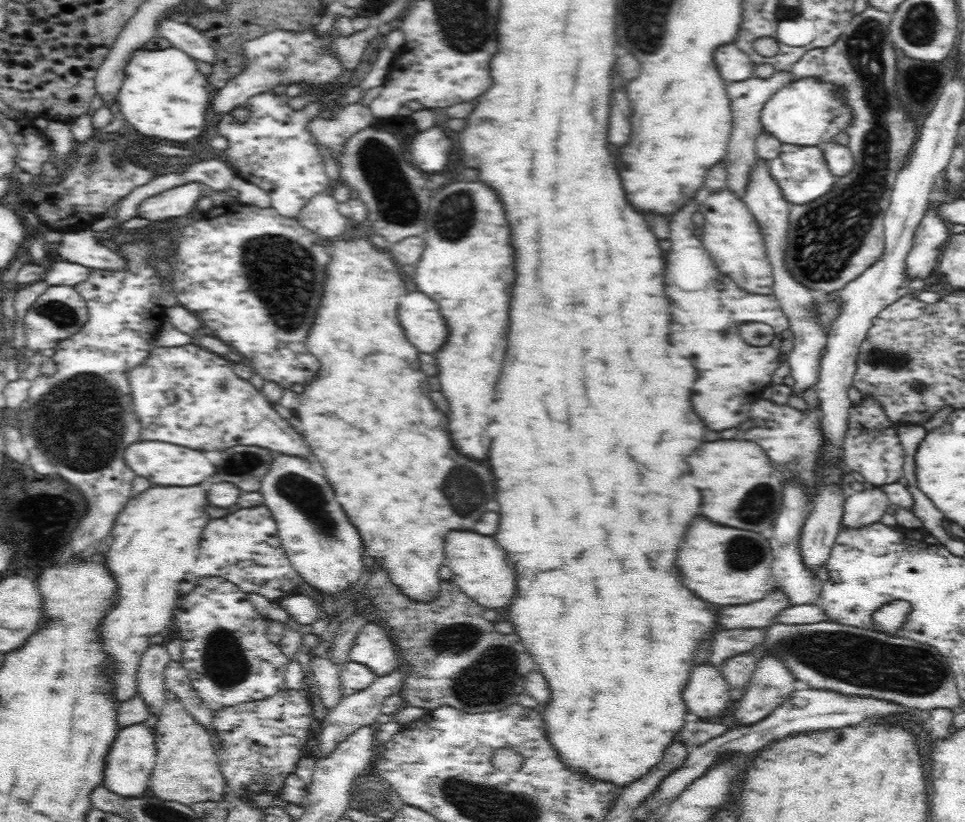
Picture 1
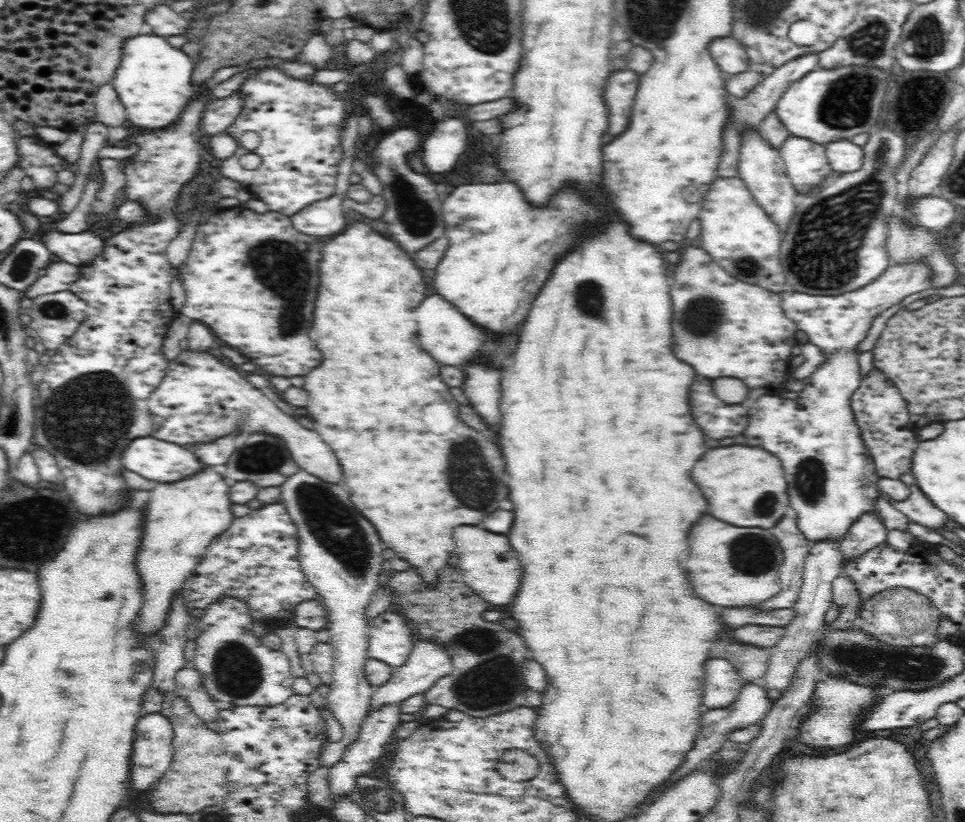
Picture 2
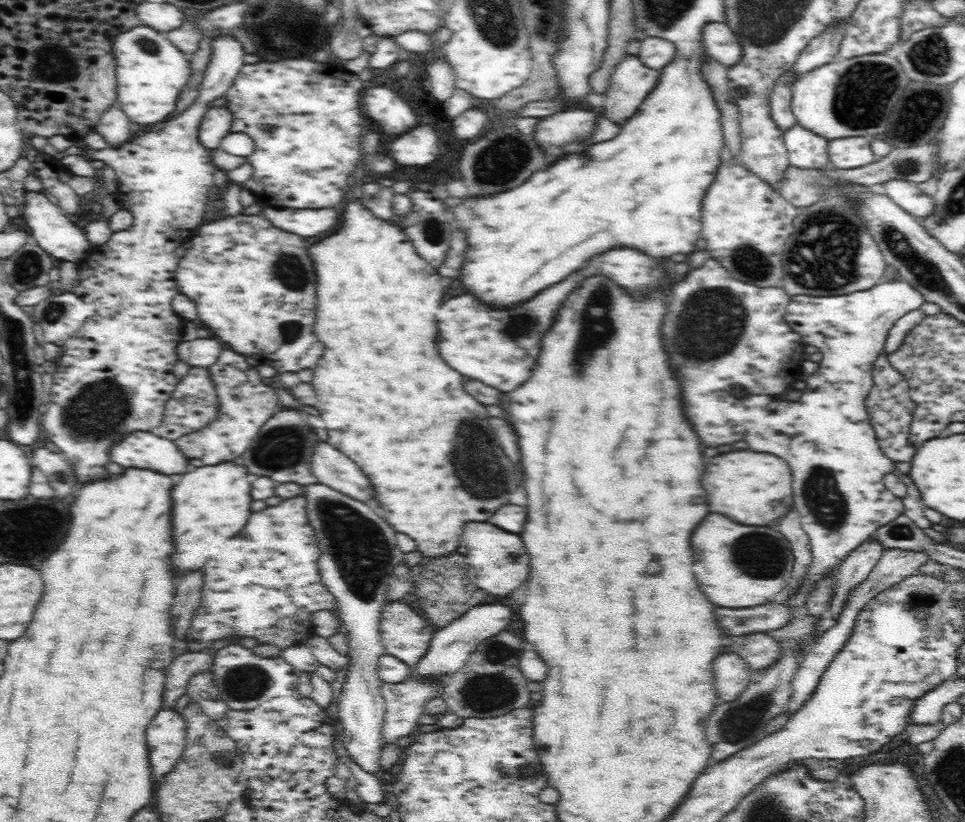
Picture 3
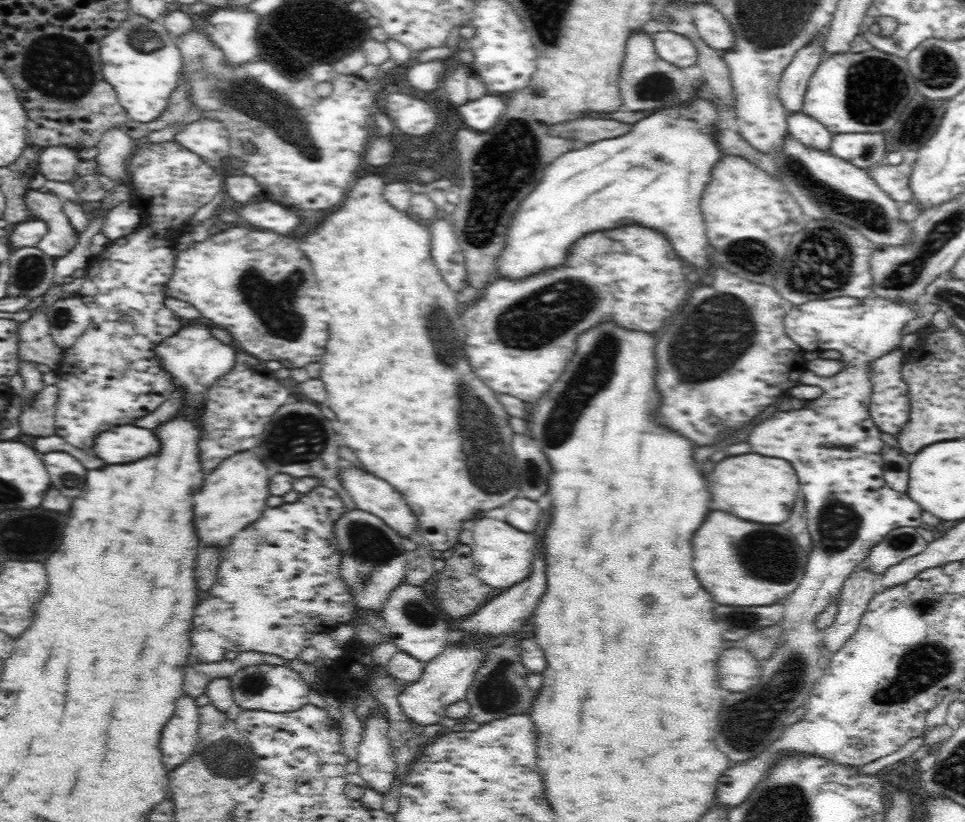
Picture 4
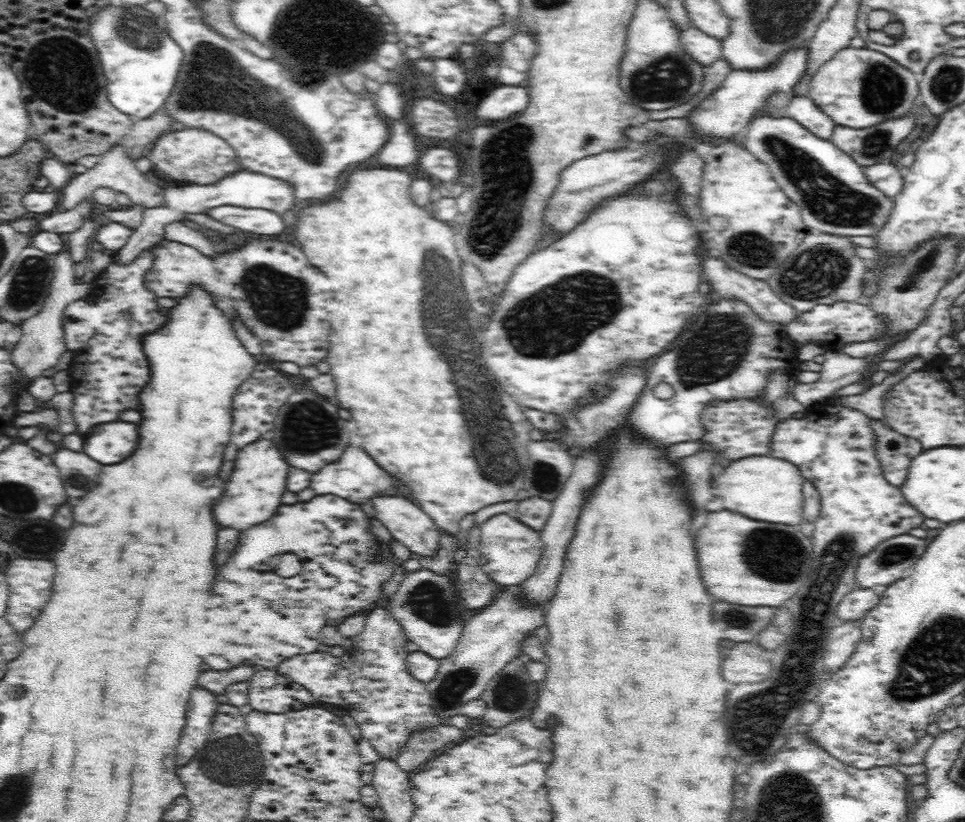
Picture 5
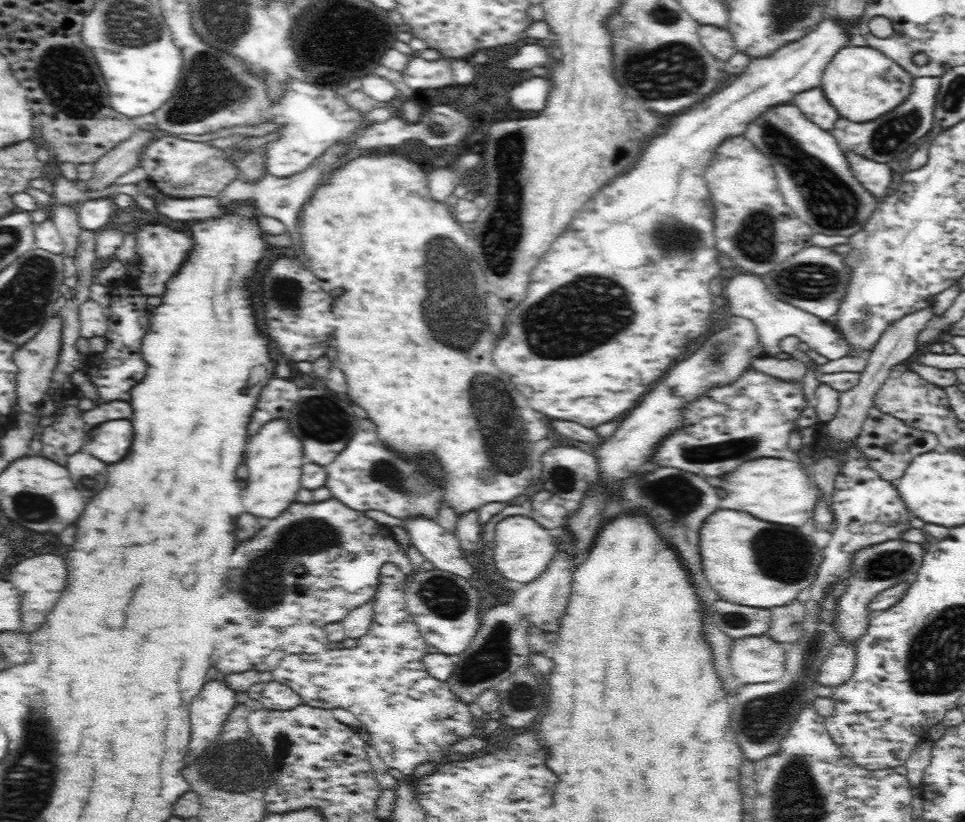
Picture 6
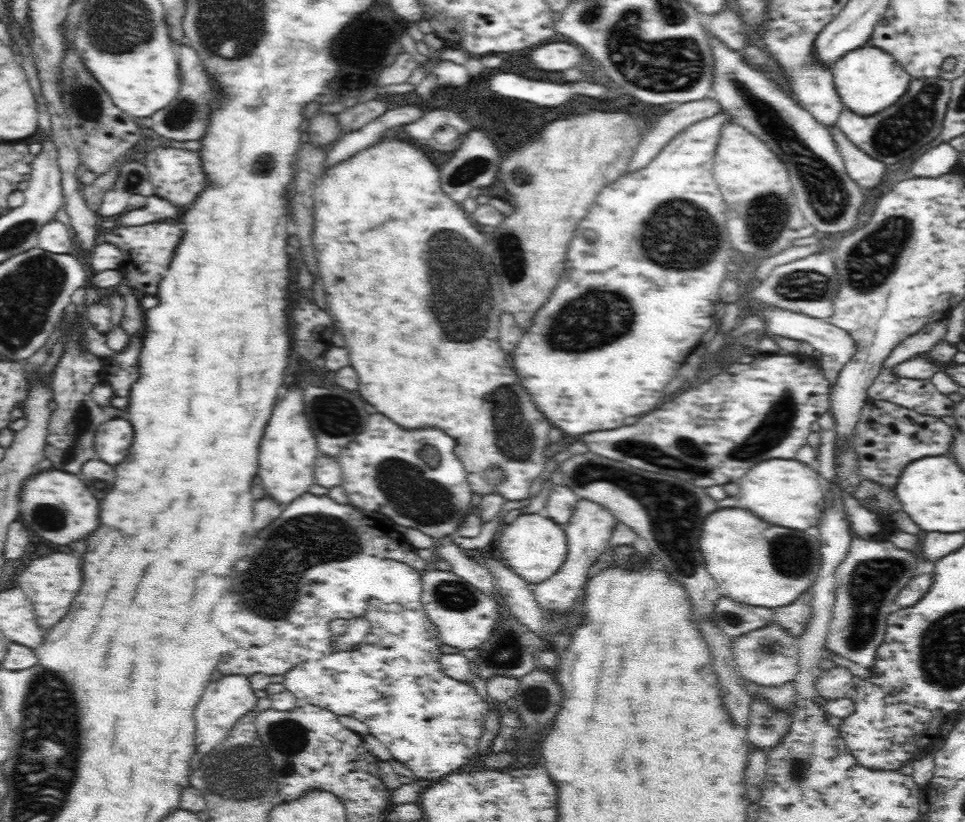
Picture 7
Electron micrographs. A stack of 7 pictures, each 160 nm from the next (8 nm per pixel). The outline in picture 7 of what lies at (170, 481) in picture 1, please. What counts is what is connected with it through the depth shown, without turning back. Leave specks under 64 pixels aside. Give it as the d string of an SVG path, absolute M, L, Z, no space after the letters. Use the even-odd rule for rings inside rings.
M107 418L104 426L96 430L94 438L94 450L96 454L108 462L108 464L118 464L126 458L130 444L132 444L132 426L128 420L122 418Z

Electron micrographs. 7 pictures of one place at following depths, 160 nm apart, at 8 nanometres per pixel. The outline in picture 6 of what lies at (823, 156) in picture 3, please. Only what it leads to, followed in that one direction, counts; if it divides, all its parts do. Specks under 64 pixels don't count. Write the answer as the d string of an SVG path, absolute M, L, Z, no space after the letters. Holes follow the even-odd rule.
M820 88L808 90L799 96L795 96L794 100L792 100L792 105L798 106L798 110L802 114L806 114L804 118L808 118L810 122L814 122L822 130L834 128L834 122L839 120L836 109L825 101Z

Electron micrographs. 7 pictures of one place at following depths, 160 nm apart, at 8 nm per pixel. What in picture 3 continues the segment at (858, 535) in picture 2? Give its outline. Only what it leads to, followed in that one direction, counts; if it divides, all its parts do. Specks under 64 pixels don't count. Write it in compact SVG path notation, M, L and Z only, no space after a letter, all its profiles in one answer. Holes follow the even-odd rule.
M870 535L870 538L865 539L860 543L860 546L856 546L842 562L836 568L837 570L837 583L834 586L834 595L832 596L831 608L824 614L825 618L832 618L836 620L844 602L846 602L845 596L847 592L872 571L872 568L876 566L878 560L882 558L885 547L883 543L874 536Z

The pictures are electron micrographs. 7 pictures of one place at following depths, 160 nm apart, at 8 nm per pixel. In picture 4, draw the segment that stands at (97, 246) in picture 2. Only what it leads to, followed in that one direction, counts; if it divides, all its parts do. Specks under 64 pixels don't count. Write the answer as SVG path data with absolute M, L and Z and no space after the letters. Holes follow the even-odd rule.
M29 189L25 204L29 211L29 219L41 220L47 228L36 246L44 254L55 258L66 256L68 252L72 252L80 240L80 233L72 226L70 219L63 211L62 195Z

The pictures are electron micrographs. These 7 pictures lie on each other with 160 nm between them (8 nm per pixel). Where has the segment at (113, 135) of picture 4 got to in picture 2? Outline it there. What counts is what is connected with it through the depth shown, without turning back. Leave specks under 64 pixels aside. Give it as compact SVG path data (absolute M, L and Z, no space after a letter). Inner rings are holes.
M101 82L96 90L94 119L108 127L123 126L123 123L128 120L124 105L112 82L106 84Z

